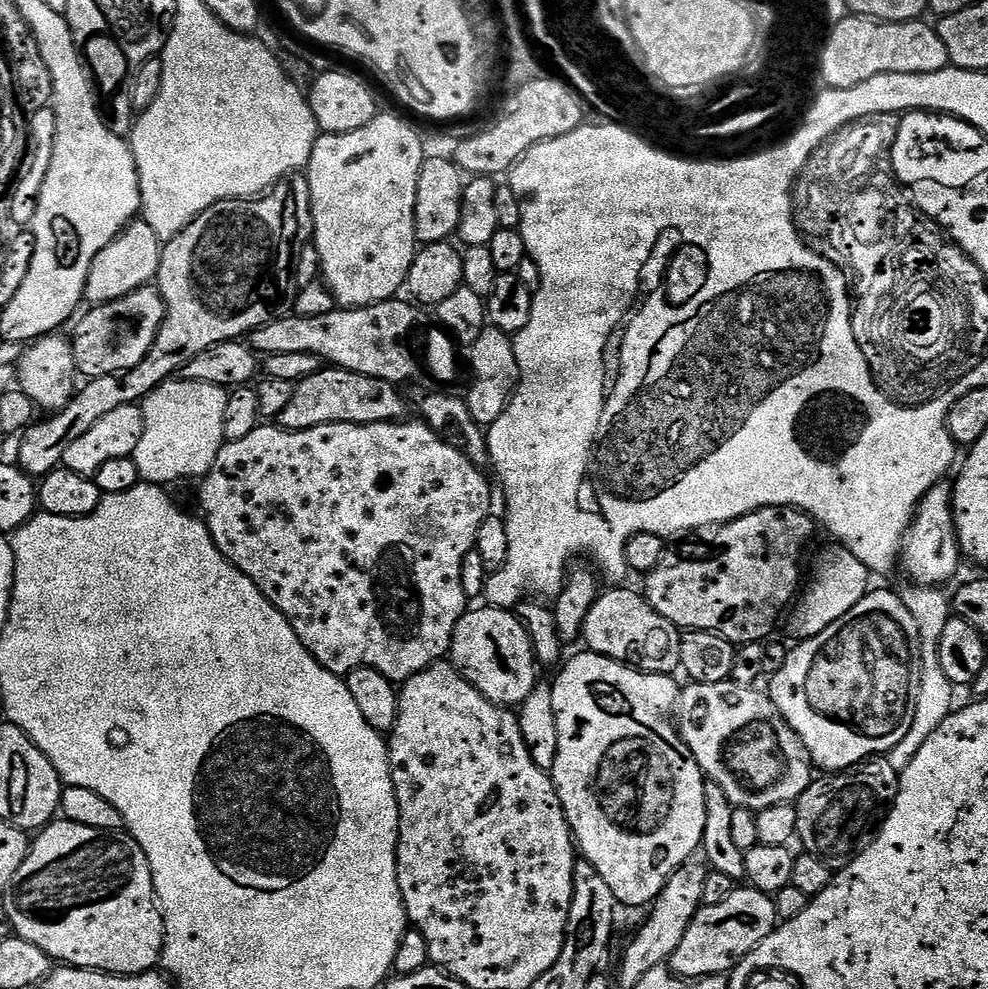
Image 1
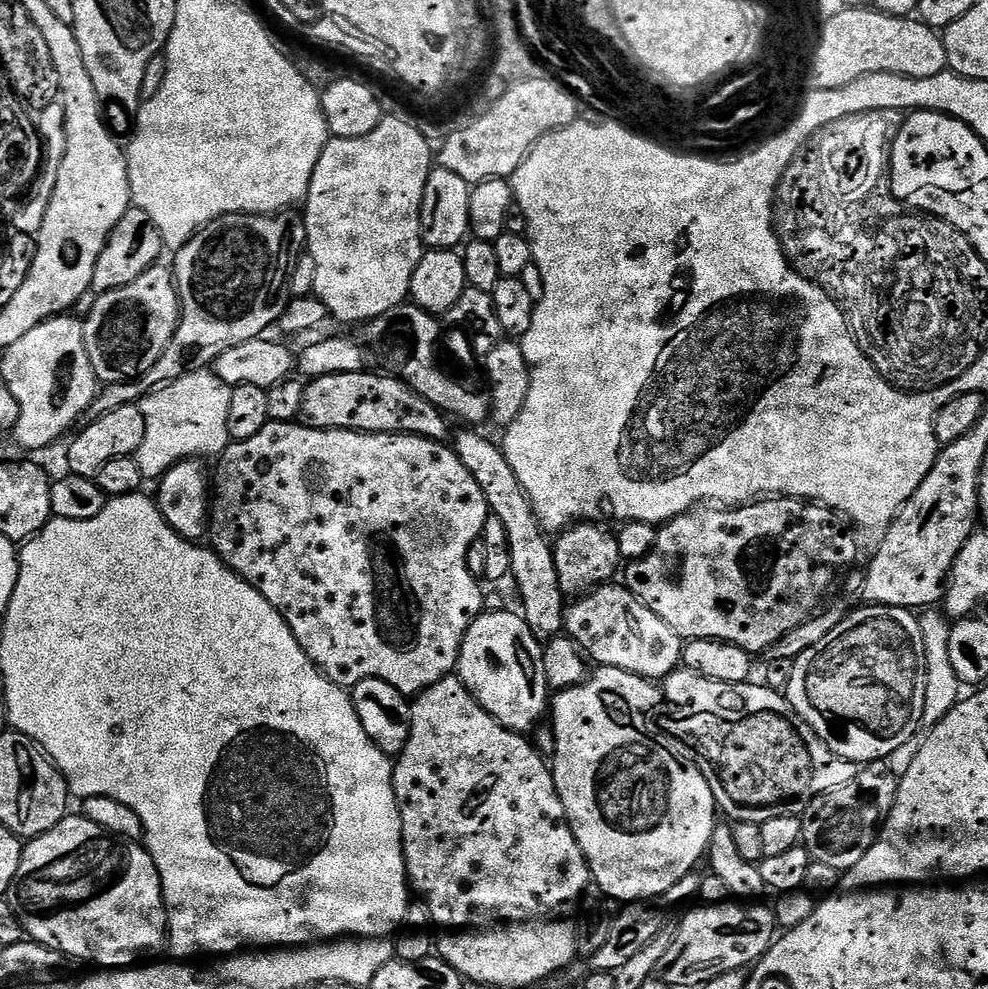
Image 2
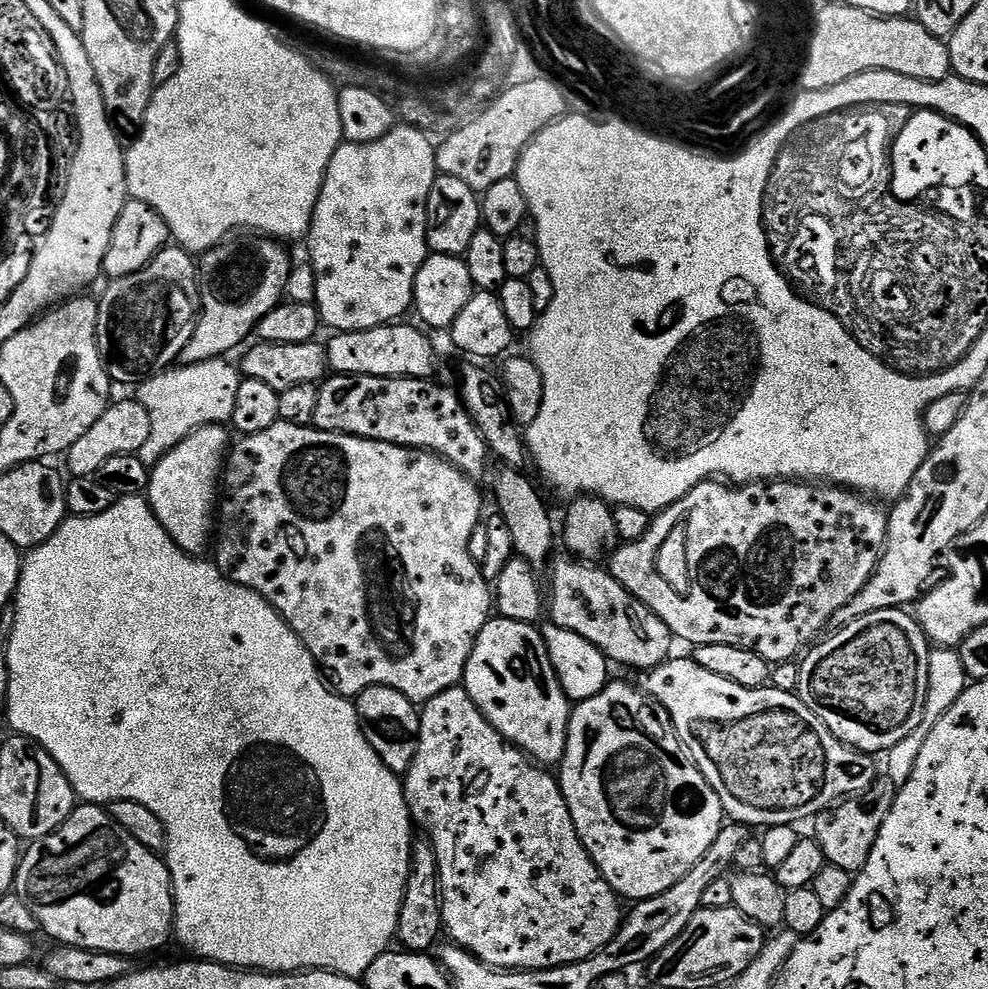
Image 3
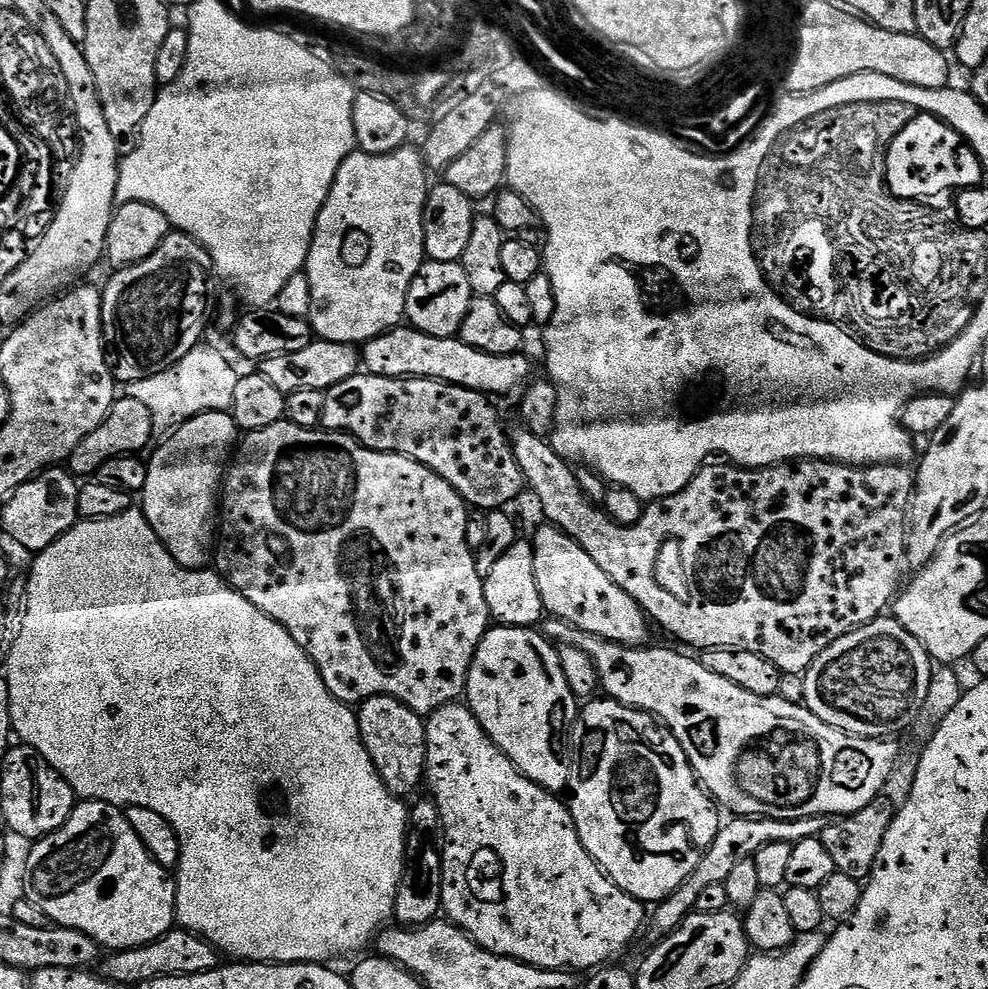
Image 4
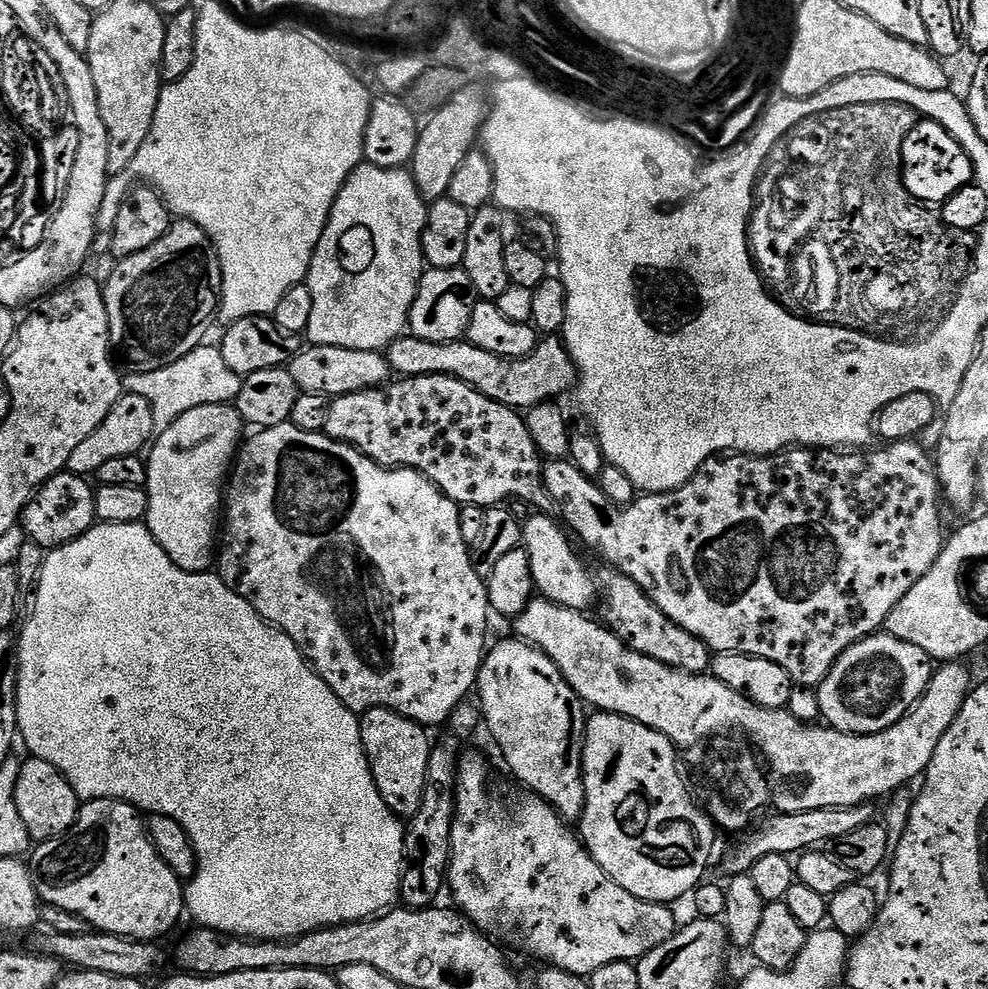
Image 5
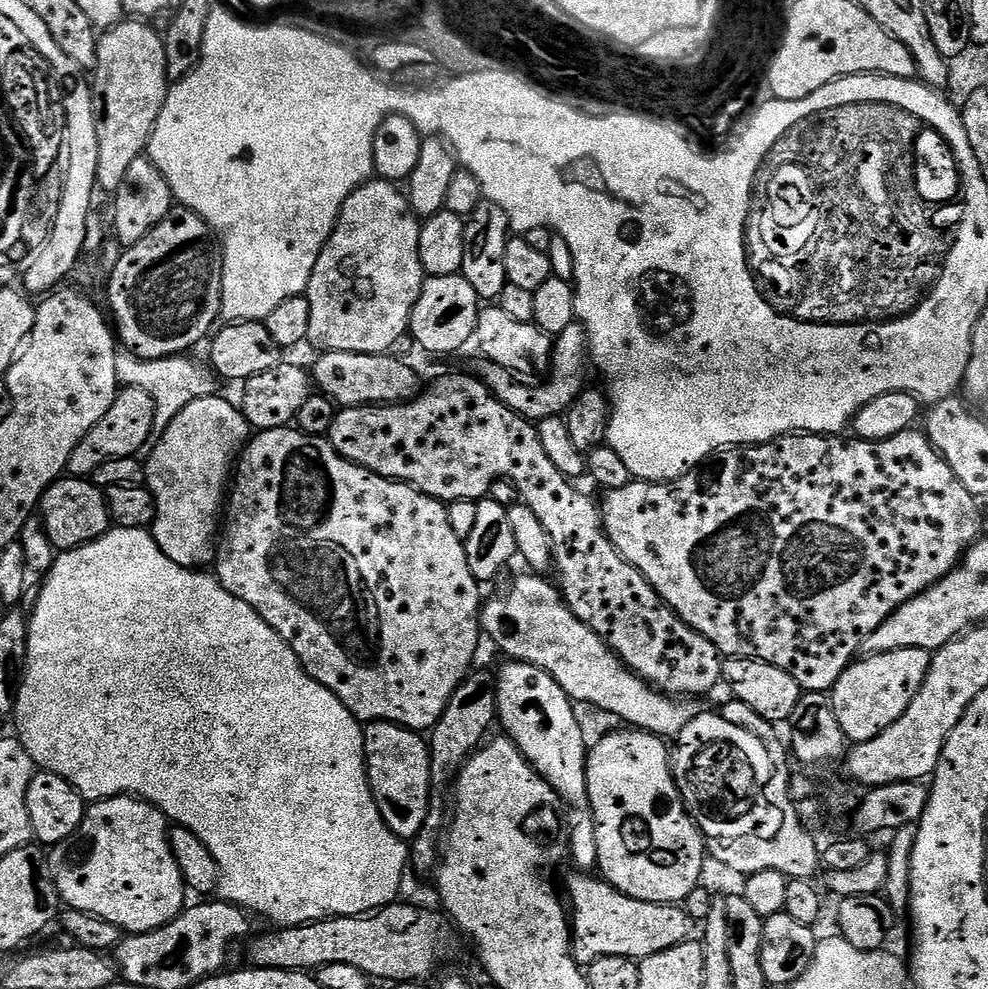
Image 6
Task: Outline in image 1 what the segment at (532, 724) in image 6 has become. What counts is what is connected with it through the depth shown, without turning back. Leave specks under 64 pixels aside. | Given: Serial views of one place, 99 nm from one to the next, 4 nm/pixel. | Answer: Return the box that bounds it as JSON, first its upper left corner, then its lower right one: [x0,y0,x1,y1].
[450,606,538,706]

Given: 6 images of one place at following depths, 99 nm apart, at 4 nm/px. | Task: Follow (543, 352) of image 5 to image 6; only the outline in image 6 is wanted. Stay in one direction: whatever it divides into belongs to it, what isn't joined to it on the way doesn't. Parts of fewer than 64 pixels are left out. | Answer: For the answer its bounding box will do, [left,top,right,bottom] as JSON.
[479,322,590,422]

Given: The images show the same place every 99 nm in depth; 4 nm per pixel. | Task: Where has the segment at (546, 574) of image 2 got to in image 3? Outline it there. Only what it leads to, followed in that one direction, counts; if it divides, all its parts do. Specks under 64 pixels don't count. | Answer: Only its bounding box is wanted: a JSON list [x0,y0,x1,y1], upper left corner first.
[492,466,558,570]

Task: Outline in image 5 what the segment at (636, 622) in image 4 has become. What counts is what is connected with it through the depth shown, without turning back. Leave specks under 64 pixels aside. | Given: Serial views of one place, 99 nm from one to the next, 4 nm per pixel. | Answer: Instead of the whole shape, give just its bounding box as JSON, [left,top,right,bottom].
[522,514,598,613]

